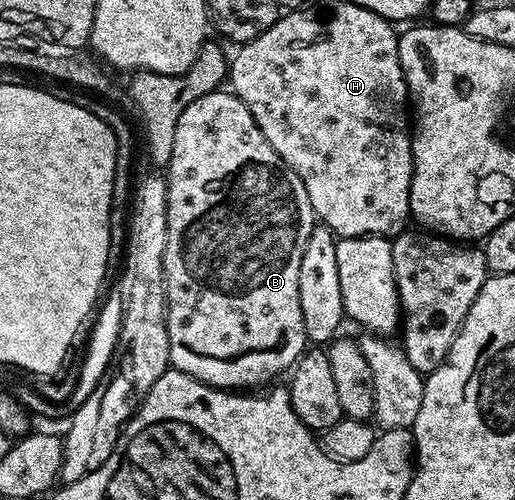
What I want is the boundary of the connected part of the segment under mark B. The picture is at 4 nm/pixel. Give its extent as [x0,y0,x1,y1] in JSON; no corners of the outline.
[161,90,315,390]

